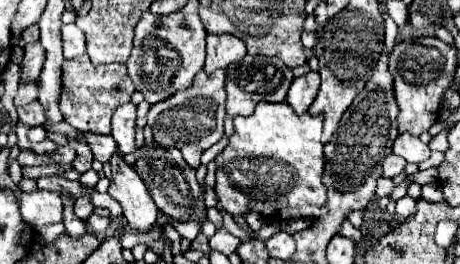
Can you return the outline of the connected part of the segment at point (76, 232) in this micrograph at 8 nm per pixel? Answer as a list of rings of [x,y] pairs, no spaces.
[[[61,194],[63,196],[63,206],[65,206],[65,214],[63,214],[63,224],[65,224],[65,230],[71,238],[83,238],[87,234],[87,226],[83,220],[79,220],[73,212],[73,200],[67,196],[67,194]]]

